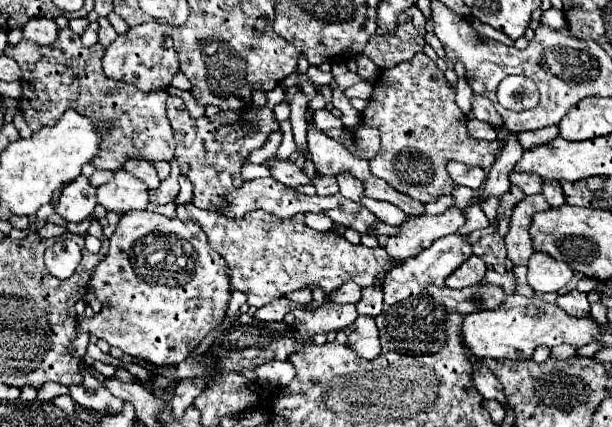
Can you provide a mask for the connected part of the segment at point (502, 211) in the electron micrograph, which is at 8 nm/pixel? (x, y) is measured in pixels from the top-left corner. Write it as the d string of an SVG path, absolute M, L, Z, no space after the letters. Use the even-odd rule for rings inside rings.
M510 186L510 190L506 194L502 194L500 198L500 208L498 208L498 234L504 238L508 234L508 226L510 226L510 216L514 206L524 198L526 194L518 188L518 186Z

